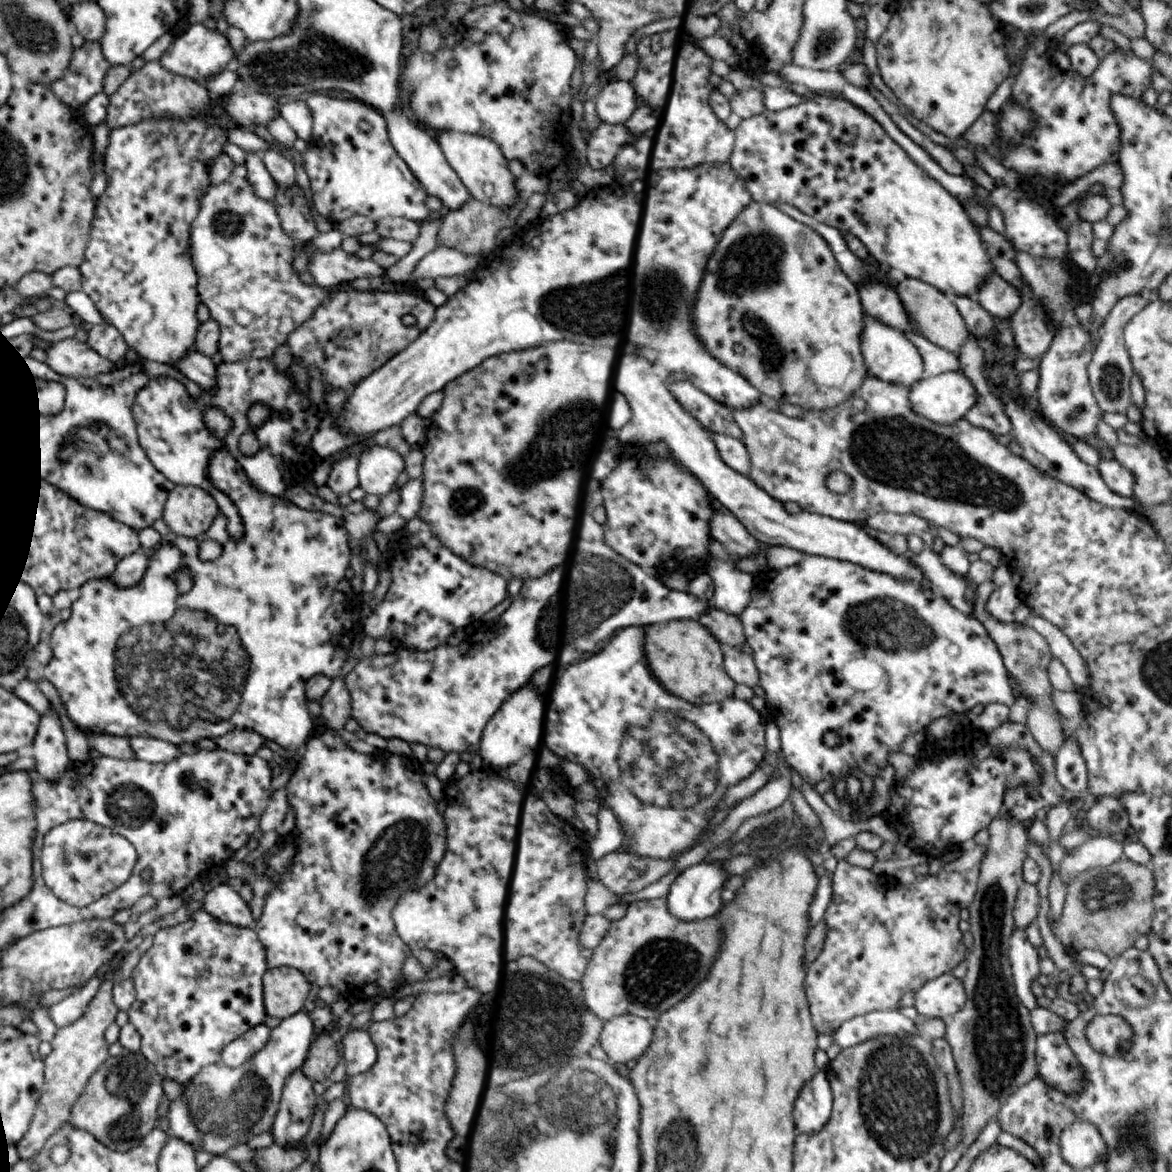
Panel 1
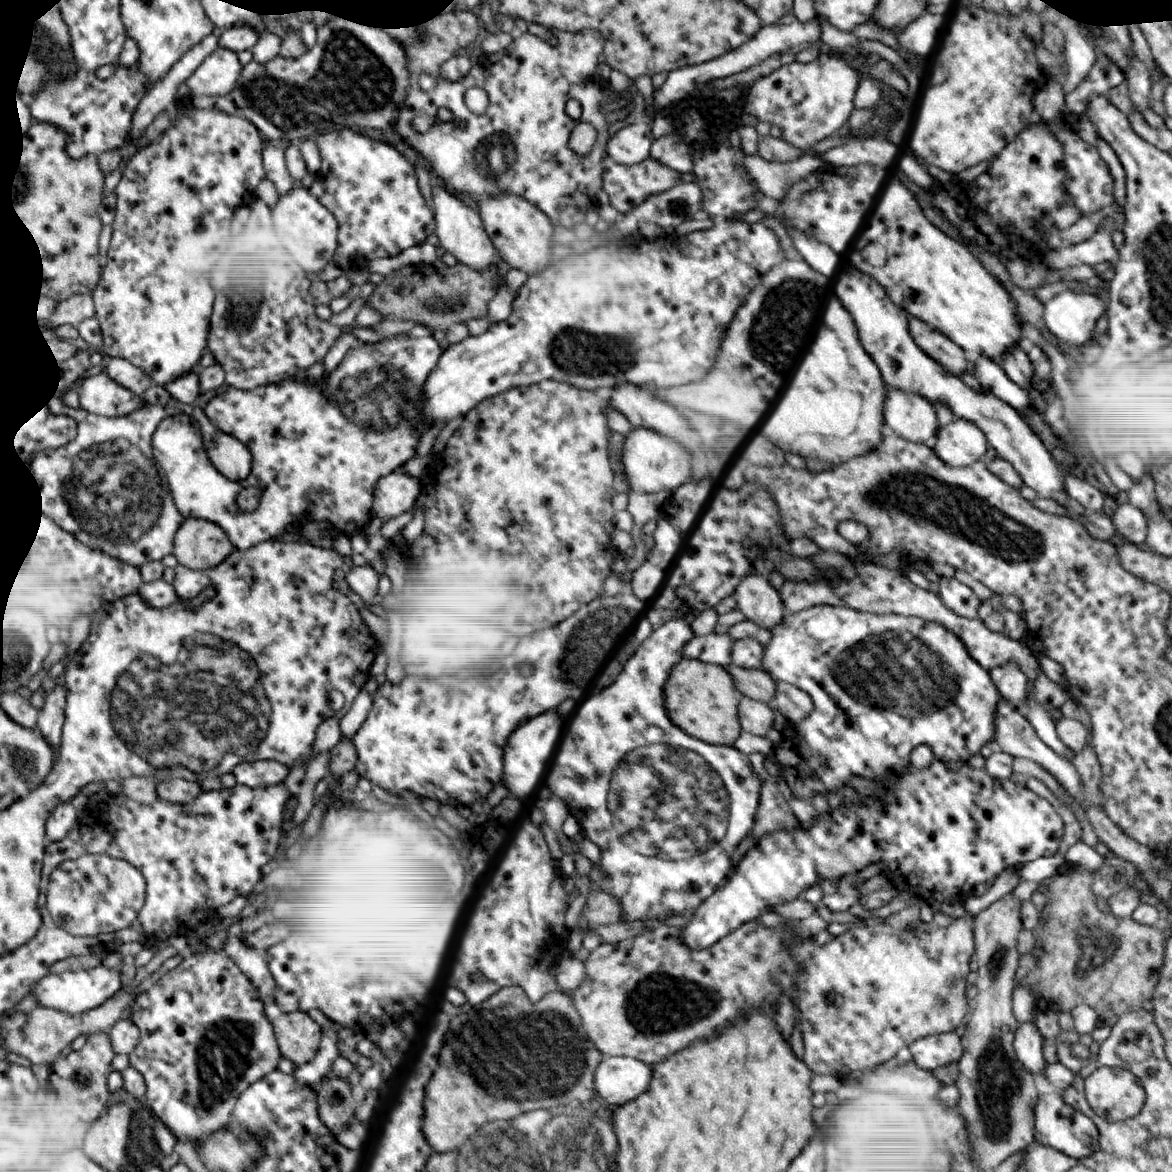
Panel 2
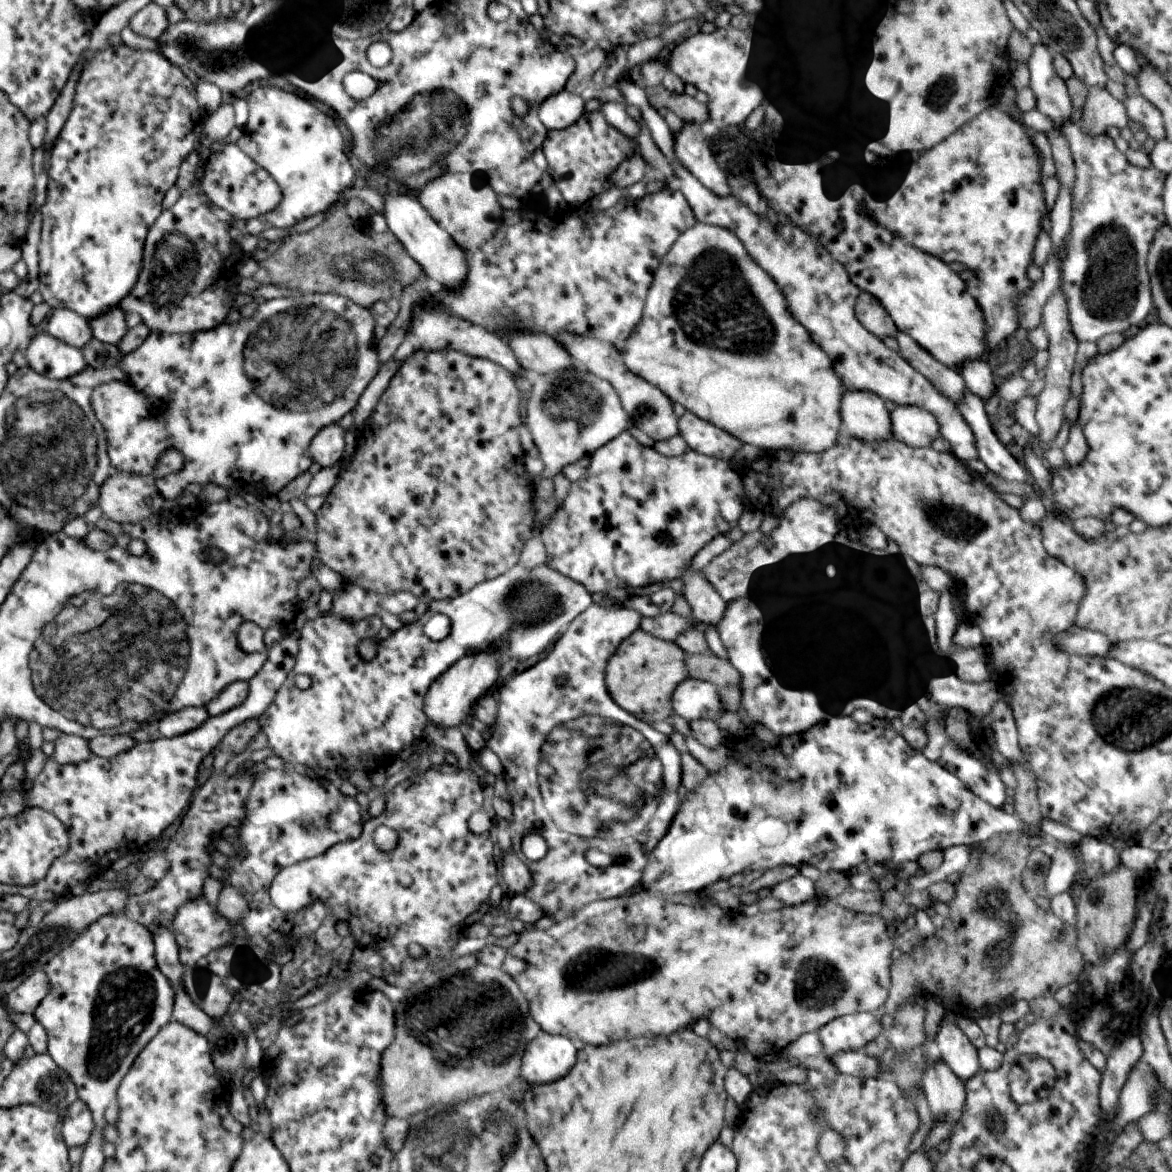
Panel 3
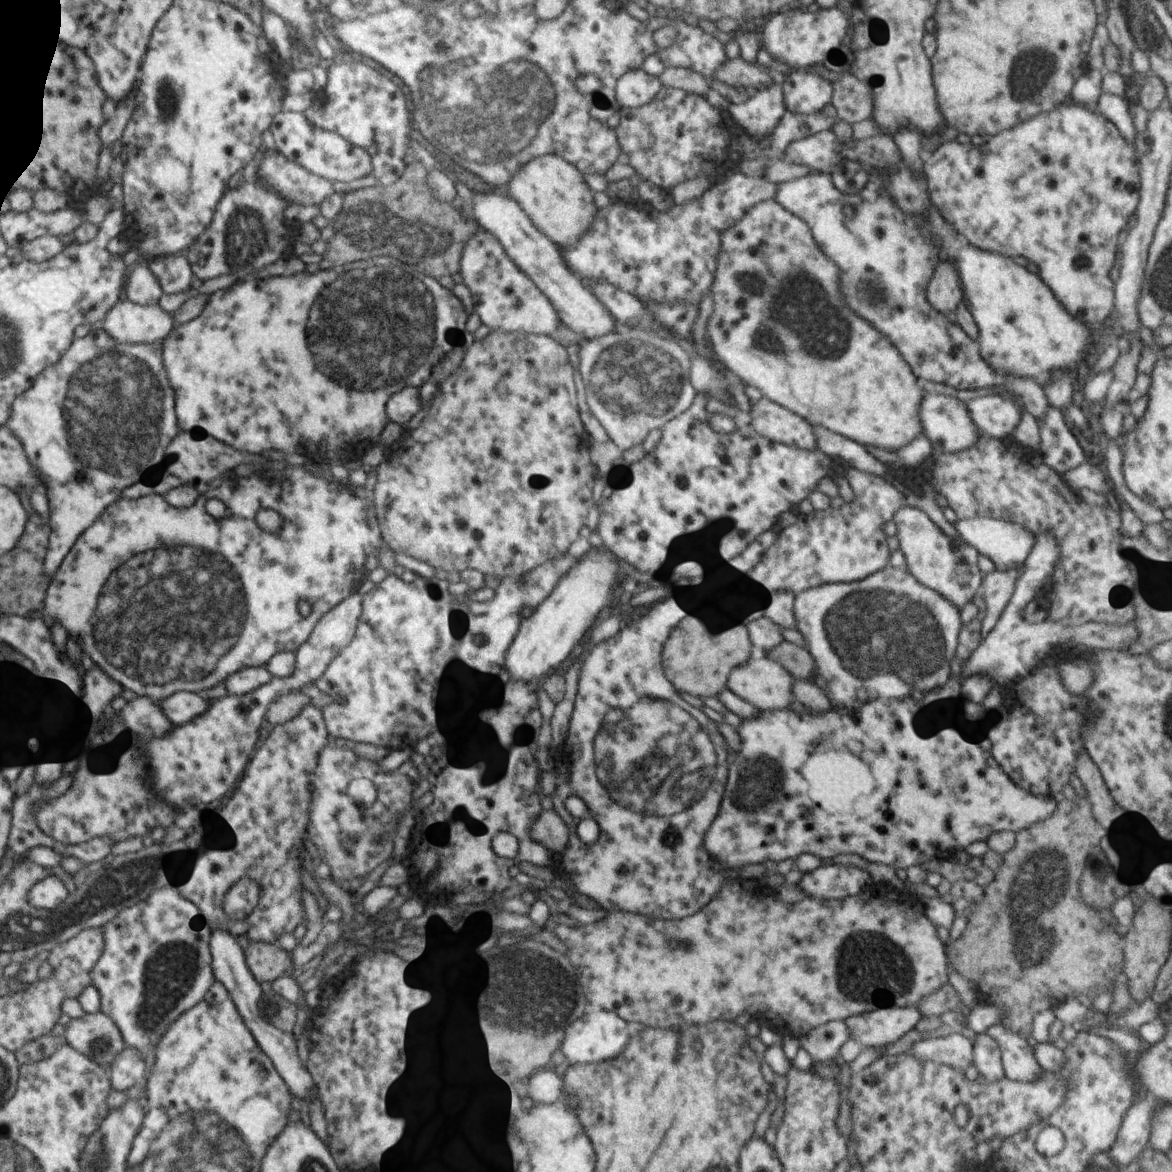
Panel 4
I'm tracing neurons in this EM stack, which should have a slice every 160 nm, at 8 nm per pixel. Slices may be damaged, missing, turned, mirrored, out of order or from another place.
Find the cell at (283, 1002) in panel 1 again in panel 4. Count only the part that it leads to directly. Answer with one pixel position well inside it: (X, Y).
(267, 962)

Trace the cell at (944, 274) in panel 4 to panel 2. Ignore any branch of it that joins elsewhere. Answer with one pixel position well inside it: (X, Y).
(932, 343)

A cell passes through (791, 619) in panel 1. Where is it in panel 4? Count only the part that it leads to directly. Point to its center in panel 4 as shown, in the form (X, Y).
(882, 638)

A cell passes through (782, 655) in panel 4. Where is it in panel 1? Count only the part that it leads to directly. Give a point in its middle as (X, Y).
(727, 629)

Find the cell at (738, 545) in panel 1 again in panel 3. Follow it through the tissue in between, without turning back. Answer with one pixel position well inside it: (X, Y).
(708, 607)

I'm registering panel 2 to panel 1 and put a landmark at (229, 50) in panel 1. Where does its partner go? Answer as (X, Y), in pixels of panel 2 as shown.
(247, 85)

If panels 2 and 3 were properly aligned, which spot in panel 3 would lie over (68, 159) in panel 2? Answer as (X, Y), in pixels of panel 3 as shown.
(0, 109)

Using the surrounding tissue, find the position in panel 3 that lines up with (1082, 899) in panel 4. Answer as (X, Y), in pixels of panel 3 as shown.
(1036, 908)

